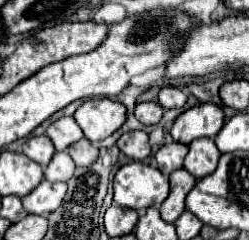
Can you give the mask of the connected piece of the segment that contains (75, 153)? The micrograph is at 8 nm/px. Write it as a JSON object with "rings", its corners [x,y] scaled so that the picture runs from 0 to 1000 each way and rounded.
{"rings":[[[341,571],[309,596],[293,596],[269,629],[277,629],[277,646],[309,696],[349,696],[349,688],[382,679],[382,663],[398,646],[398,621],[382,604],[365,604],[365,588],[349,588]]]}

